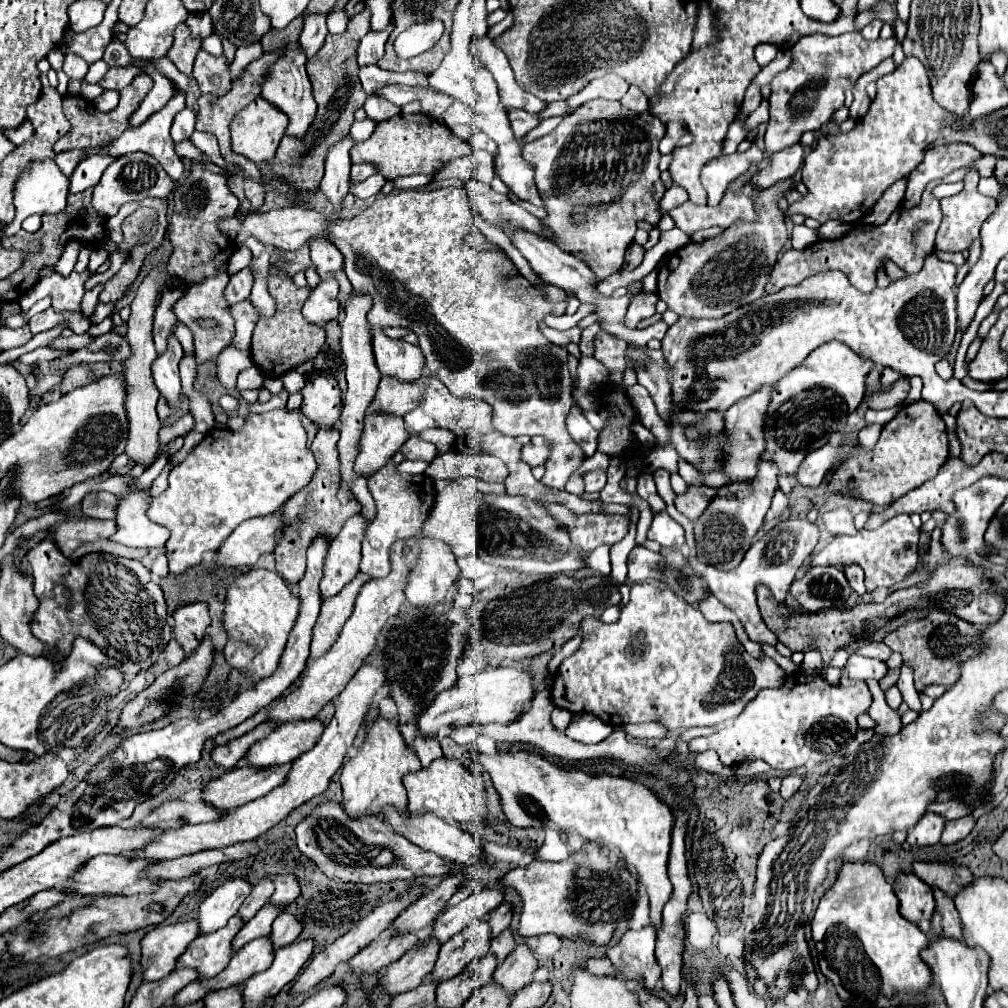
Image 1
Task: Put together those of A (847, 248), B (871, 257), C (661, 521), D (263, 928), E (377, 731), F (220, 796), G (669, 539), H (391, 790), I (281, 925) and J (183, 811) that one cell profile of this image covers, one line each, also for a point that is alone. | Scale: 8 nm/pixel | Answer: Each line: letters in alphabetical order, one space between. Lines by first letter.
A B
C G
D
E H
F
I
J

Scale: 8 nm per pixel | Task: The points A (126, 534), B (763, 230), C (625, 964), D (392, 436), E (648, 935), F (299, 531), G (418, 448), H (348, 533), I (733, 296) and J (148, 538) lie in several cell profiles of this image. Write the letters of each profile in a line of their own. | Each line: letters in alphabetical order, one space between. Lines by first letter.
A J
B I
C E
D
F
G
H

